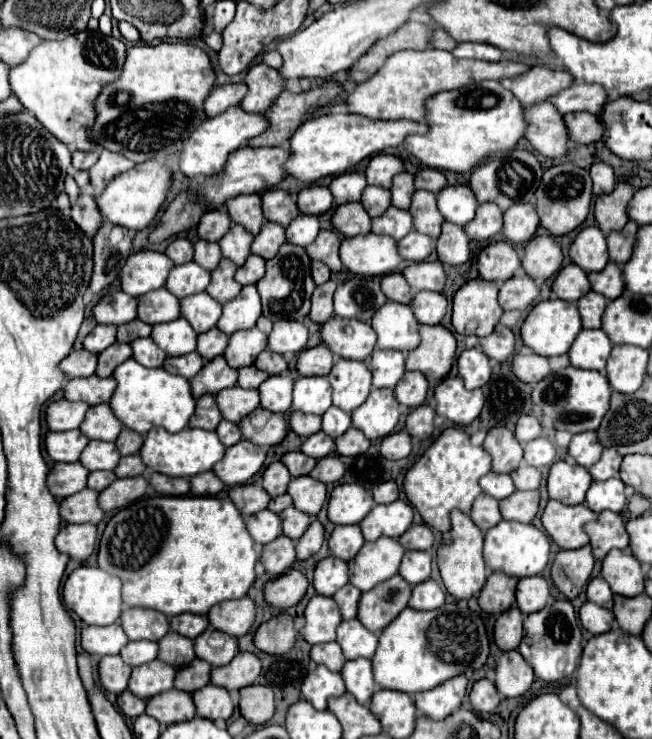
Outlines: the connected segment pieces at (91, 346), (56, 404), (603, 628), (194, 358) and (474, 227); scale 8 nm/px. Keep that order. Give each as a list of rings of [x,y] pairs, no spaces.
[[[96,325],[92,329],[92,333],[88,333],[88,337],[84,339],[84,347],[90,353],[100,353],[106,347],[110,347],[116,341],[116,327],[114,325]]]
[[[66,399],[52,401],[46,407],[48,429],[50,431],[78,429],[86,411],[88,411],[88,405],[84,405],[84,403],[72,403],[72,401],[66,401]]]
[[[586,601],[580,611],[578,611],[578,617],[580,617],[580,623],[586,631],[590,631],[592,635],[600,635],[600,633],[606,633],[610,631],[612,623],[614,623],[614,615],[608,611],[608,609],[602,609],[590,601]]]
[[[192,351],[192,353],[180,355],[180,357],[168,357],[168,365],[172,367],[172,373],[182,375],[186,379],[192,379],[202,369],[204,361],[196,351]]]
[[[482,203],[476,209],[476,217],[464,225],[464,231],[474,241],[486,241],[502,231],[502,211],[494,203]]]

